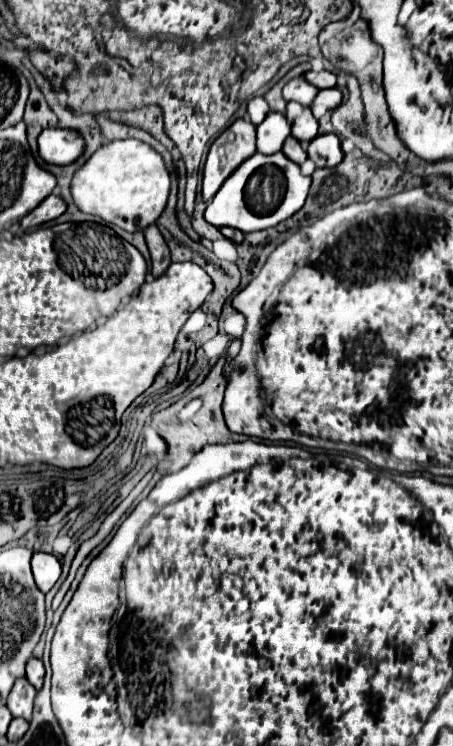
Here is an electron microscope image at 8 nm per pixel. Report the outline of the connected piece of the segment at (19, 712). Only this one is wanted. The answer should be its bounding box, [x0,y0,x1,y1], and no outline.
[6,678,36,720]

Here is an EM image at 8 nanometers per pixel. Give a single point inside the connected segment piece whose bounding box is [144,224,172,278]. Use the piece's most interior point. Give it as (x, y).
(159, 251)

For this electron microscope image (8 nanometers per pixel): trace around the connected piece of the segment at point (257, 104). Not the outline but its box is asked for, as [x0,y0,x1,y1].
[248,98,270,126]

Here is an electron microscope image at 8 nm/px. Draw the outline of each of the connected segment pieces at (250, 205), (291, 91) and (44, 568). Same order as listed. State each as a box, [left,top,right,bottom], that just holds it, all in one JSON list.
[[206,152,310,234],[284,76,318,106],[32,552,62,594]]

